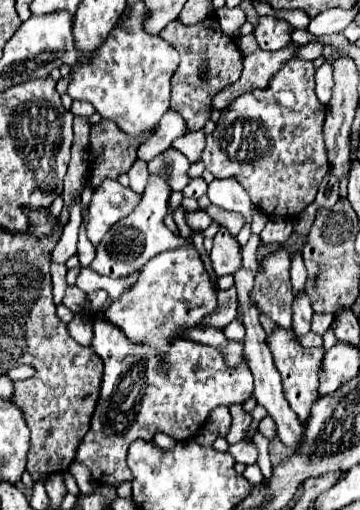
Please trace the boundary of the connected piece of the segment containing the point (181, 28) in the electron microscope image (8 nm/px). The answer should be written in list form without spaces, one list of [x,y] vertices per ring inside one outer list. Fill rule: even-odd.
[[[208,16],[202,22],[192,24],[192,26],[186,26],[180,20],[174,20],[166,26],[166,30],[160,32],[160,36],[166,42],[170,42],[180,54],[178,70],[172,76],[170,110],[178,112],[184,118],[188,132],[202,130],[206,120],[210,118],[212,96],[240,78],[242,54],[240,54],[236,42],[230,36],[222,34],[216,16]],[[202,66],[206,66],[206,68],[202,68]]]

